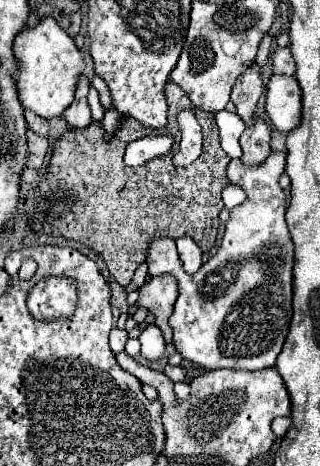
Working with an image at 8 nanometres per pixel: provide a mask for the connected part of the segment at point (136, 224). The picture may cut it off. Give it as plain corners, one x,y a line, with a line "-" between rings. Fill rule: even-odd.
167,85
165,95
169,103
169,123
159,135
173,135
175,143
169,153
137,169
125,167
125,145
147,137
149,129
133,119
123,119
119,131
107,143
101,123
93,120
88,127
71,129
55,141
47,175
25,199
27,221
35,231
83,241
105,259
109,273
123,287
147,259
147,249
157,239
179,239
187,235
201,247
201,251
209,251
215,245
219,211
223,209
221,191
231,185
227,177
231,159
219,145
215,113
209,115
209,111
197,111
197,107
189,103
185,91
177,85
-
183,107
195,109
203,127
203,153
185,169
173,167
171,163
180,143
175,115

